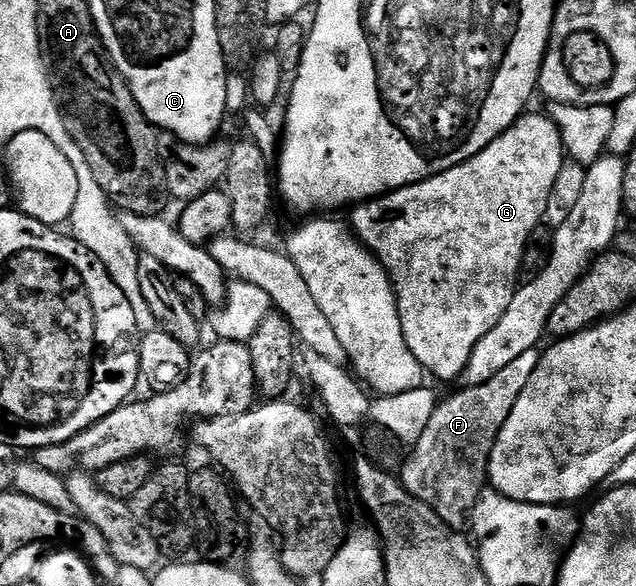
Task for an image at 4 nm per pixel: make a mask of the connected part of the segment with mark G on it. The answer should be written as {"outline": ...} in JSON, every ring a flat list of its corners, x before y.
{"outline":[[531,113,521,115,505,133,494,139,494,143,490,143,469,161,450,167,433,177,427,177,425,181,407,185,405,189,395,189,394,192,386,193,382,197,371,198,351,210,350,228,357,239,380,260,382,267,388,273,392,281,392,290,396,293,396,306,402,319,402,335,406,339,406,347,410,347,410,355,414,355,414,359,422,363,424,372,429,378,437,377,440,381,452,381,455,377,456,380,463,378,464,368,470,363,474,347,478,347,482,335,486,335,486,331,490,331,490,327,494,327,494,323,498,323,498,319,506,315,506,307,510,307,510,299,516,294,525,248,533,240,532,232,538,227,541,228,546,203,550,203,550,191,554,188,558,171,562,171,566,160,564,140,558,127,552,122,551,116,544,114,543,117,540,113]]}

